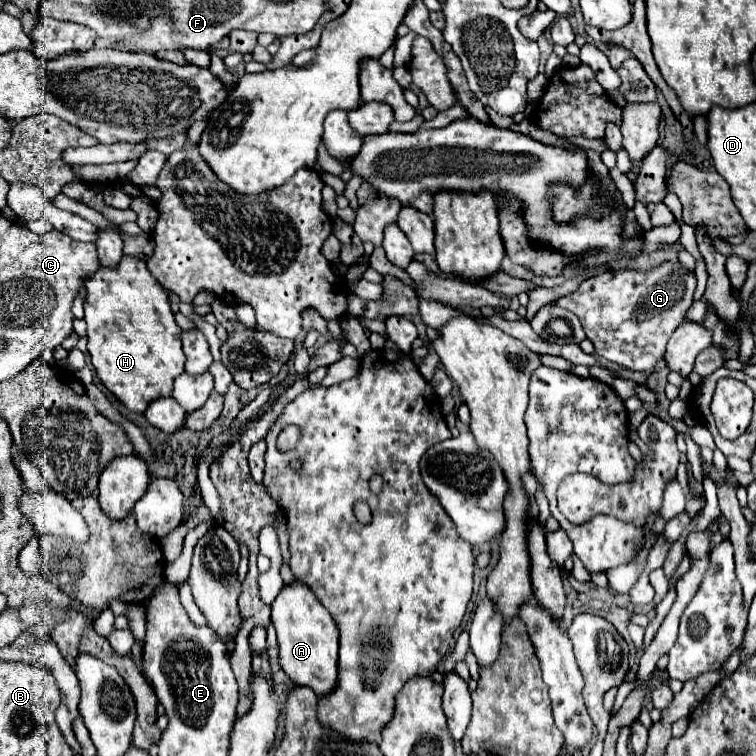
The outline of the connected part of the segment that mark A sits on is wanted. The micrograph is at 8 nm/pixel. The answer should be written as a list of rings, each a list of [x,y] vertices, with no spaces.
[[[300,580],[284,584],[278,598],[272,602],[272,624],[278,632],[280,664],[284,672],[296,684],[310,686],[318,696],[328,694],[336,686],[338,626],[316,594]]]

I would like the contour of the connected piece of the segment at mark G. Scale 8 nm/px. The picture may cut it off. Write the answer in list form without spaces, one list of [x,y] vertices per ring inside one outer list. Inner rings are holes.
[[[664,262],[650,274],[634,270],[598,274],[584,280],[576,292],[556,300],[556,304],[580,318],[598,356],[628,370],[646,372],[654,370],[664,358],[670,334],[684,322],[688,306],[694,302],[694,290],[696,276],[692,272],[680,262]]]

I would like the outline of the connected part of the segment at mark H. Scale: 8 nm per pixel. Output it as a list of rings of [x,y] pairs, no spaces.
[[[116,226],[98,228],[96,246],[104,266],[100,264],[94,274],[84,278],[88,352],[102,384],[128,410],[144,412],[152,400],[172,392],[174,378],[184,372],[186,358],[180,342],[182,330],[174,322],[166,290],[156,282],[142,258],[122,256],[122,244]]]

